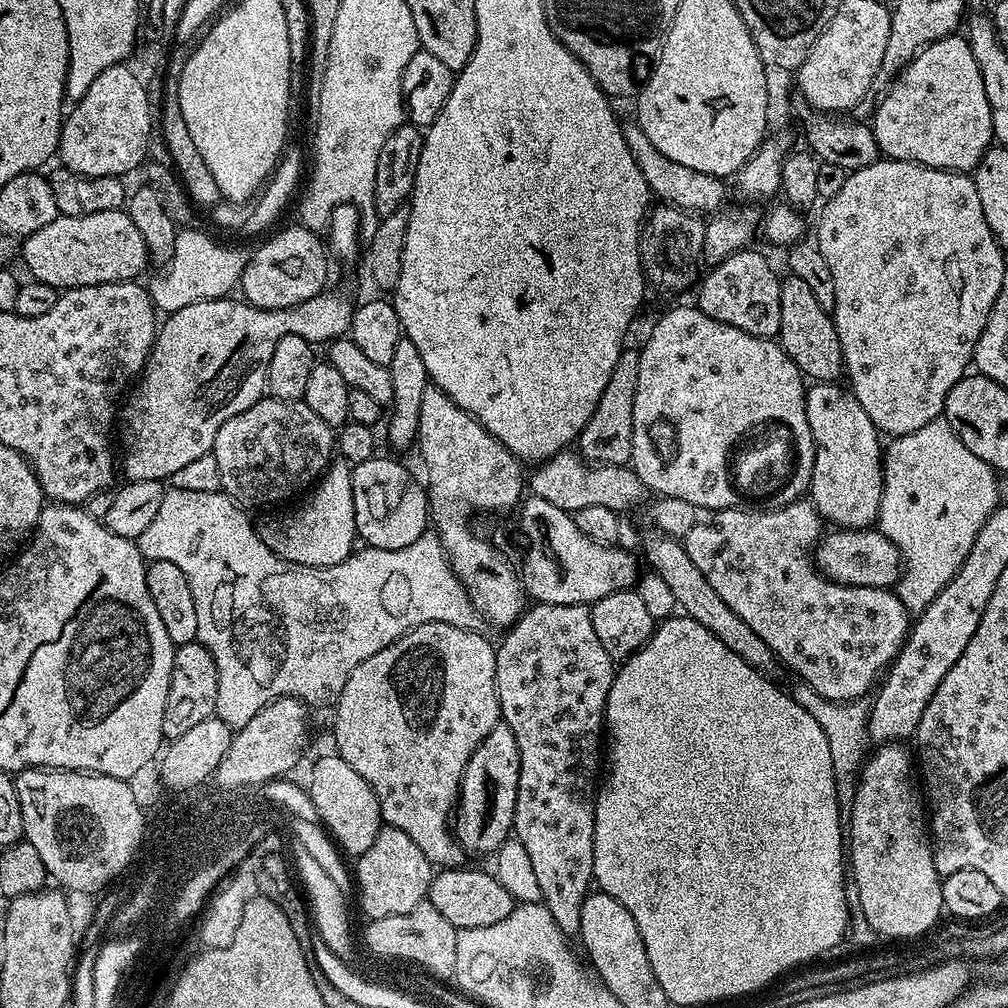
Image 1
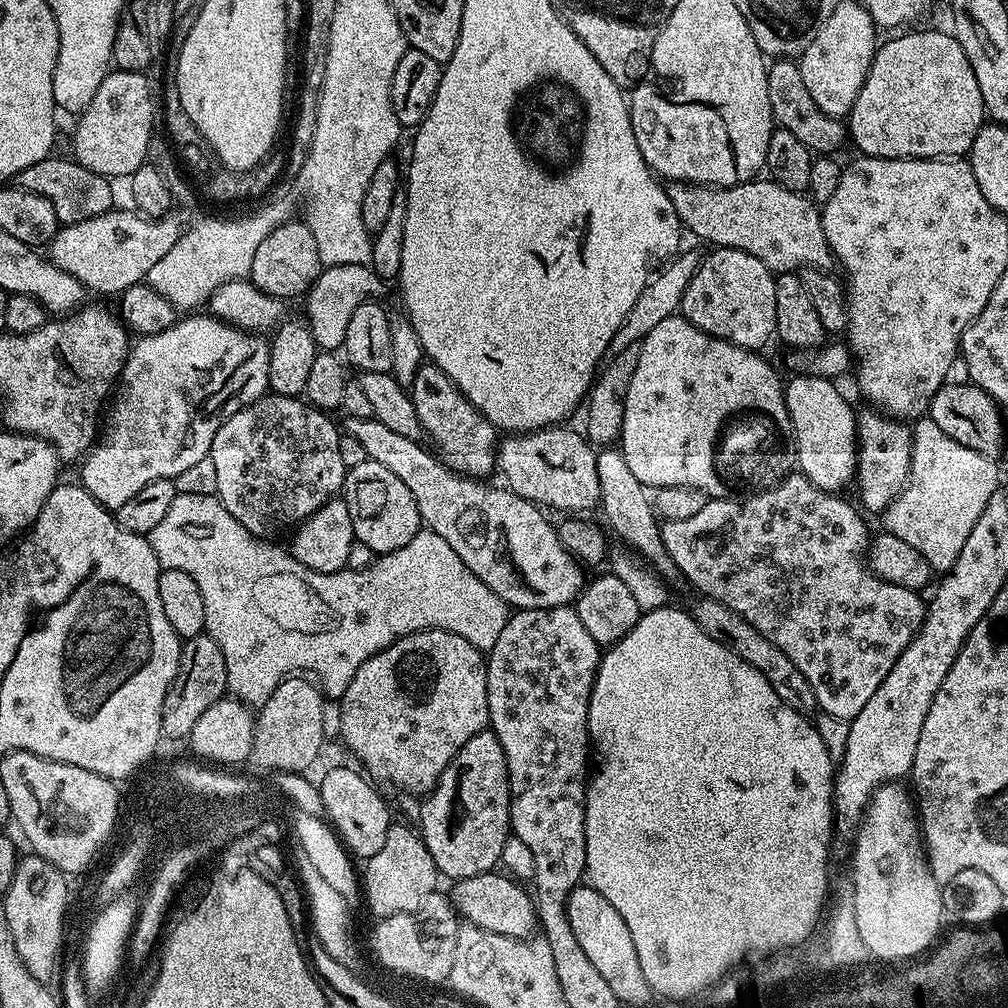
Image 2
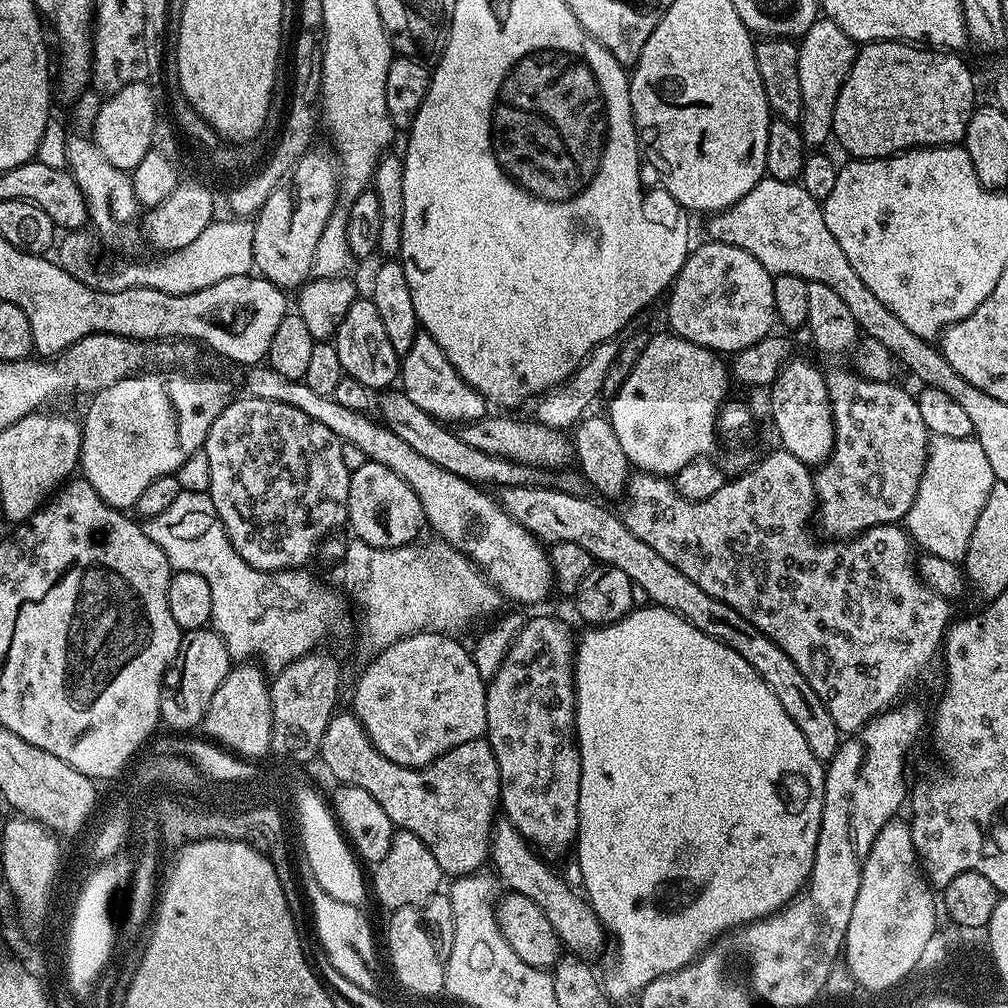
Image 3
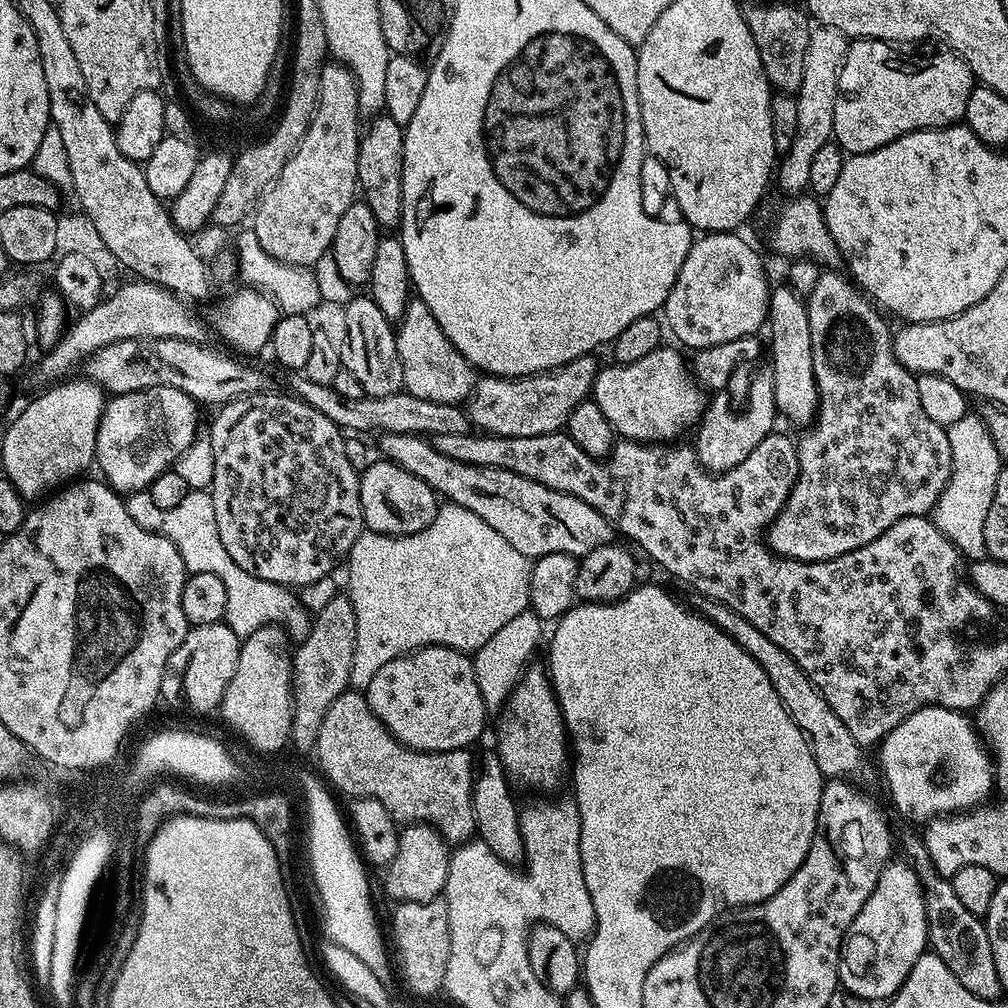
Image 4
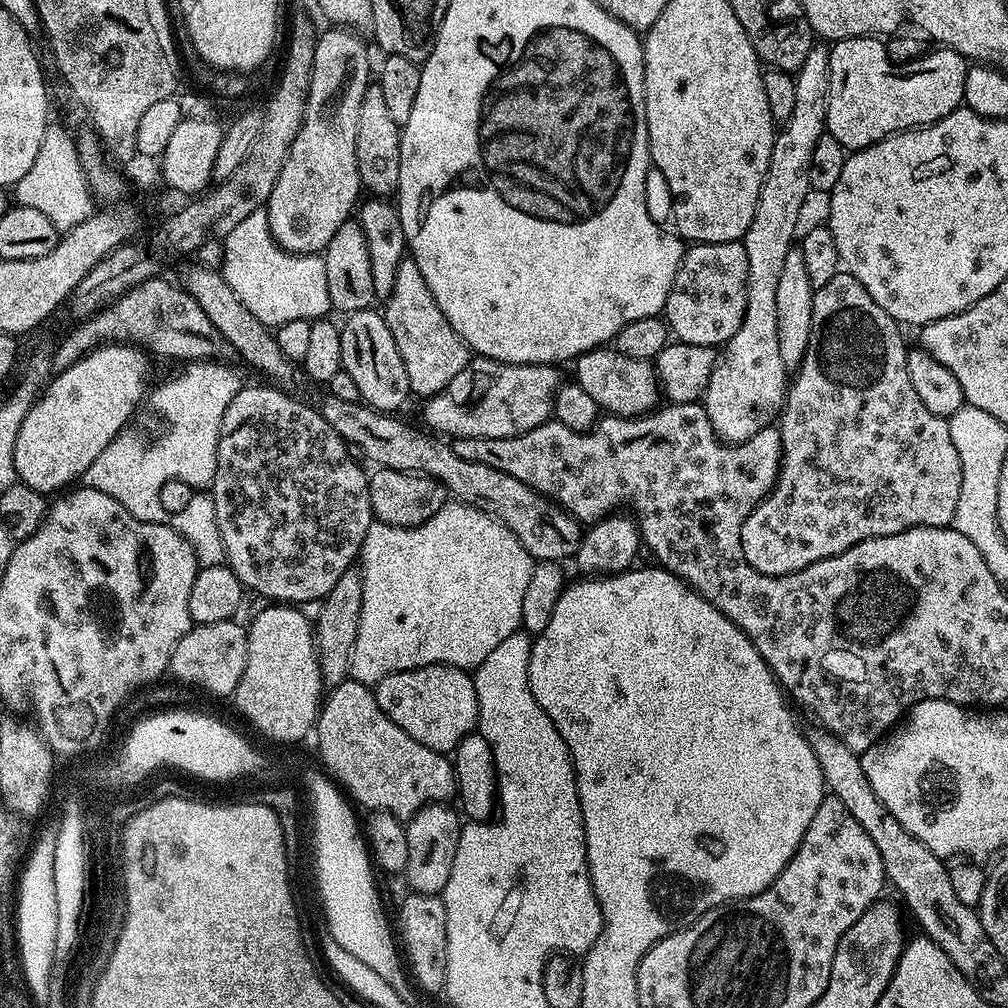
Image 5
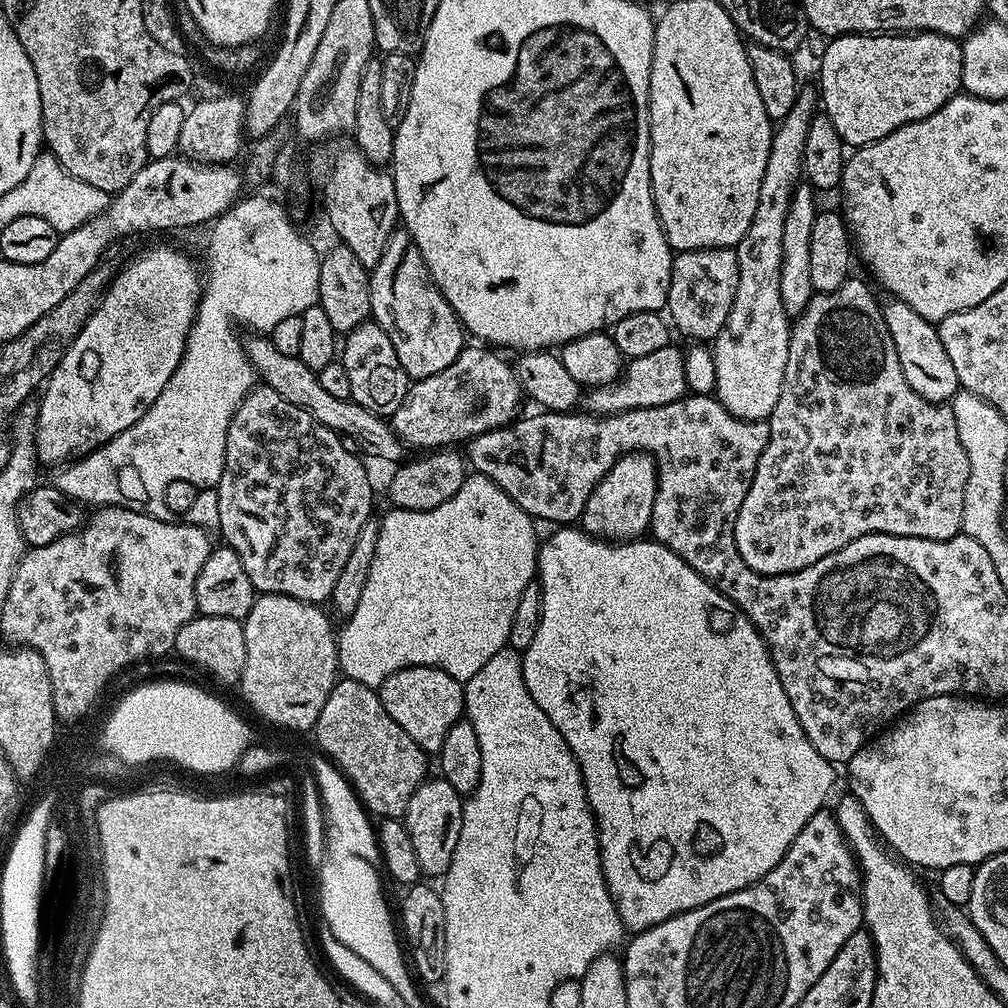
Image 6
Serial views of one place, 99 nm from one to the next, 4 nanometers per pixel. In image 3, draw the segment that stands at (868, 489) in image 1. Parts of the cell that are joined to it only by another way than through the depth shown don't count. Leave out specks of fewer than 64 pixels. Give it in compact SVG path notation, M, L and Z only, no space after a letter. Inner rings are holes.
M789 359L778 378L770 385L772 421L776 424L783 451L794 454L794 458L798 458L803 464L819 466L832 455L836 442L828 380L814 365L796 359Z

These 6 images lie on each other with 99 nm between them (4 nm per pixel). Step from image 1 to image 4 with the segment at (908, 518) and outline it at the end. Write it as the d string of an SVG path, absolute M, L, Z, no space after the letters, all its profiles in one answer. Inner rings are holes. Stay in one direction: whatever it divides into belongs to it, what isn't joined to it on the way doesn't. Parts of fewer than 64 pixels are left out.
M979 415L963 416L948 427L948 441L952 455L952 477L942 490L930 519L936 529L959 550L961 557L969 561L985 559L986 514L990 514L990 502L994 502L994 486L998 486L998 474L1002 461L984 421Z

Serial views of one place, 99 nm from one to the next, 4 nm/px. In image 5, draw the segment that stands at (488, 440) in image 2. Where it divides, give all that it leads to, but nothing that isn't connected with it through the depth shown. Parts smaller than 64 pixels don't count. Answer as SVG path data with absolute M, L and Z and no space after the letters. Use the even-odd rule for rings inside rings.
M405 258L398 266L398 274L394 277L394 290L383 301L382 315L386 326L390 326L390 334L394 334L394 346L398 346L398 354L402 354L402 366L406 366L406 378L409 389L420 398L438 394L467 366L470 349L464 339L457 334L454 326L446 322L446 314L438 310L438 302L434 302L434 294L426 286L426 278L422 278L422 270L411 260Z

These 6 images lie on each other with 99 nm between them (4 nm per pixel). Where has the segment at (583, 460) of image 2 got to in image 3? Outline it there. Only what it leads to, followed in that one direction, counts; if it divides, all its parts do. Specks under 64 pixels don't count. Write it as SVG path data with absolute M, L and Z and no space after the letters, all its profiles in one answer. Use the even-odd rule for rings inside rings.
M492 414L485 416L480 420L471 421L467 423L460 432L464 442L469 443L470 446L476 450L483 450L486 454L494 454L496 457L504 457L506 460L512 460L517 464L522 464L526 468L539 470L539 468L564 468L574 460L574 444L571 439L568 440L563 431L558 428L551 428L545 424L541 424L535 418L529 420L520 420L512 418L510 414L500 414L504 416L492 416Z

